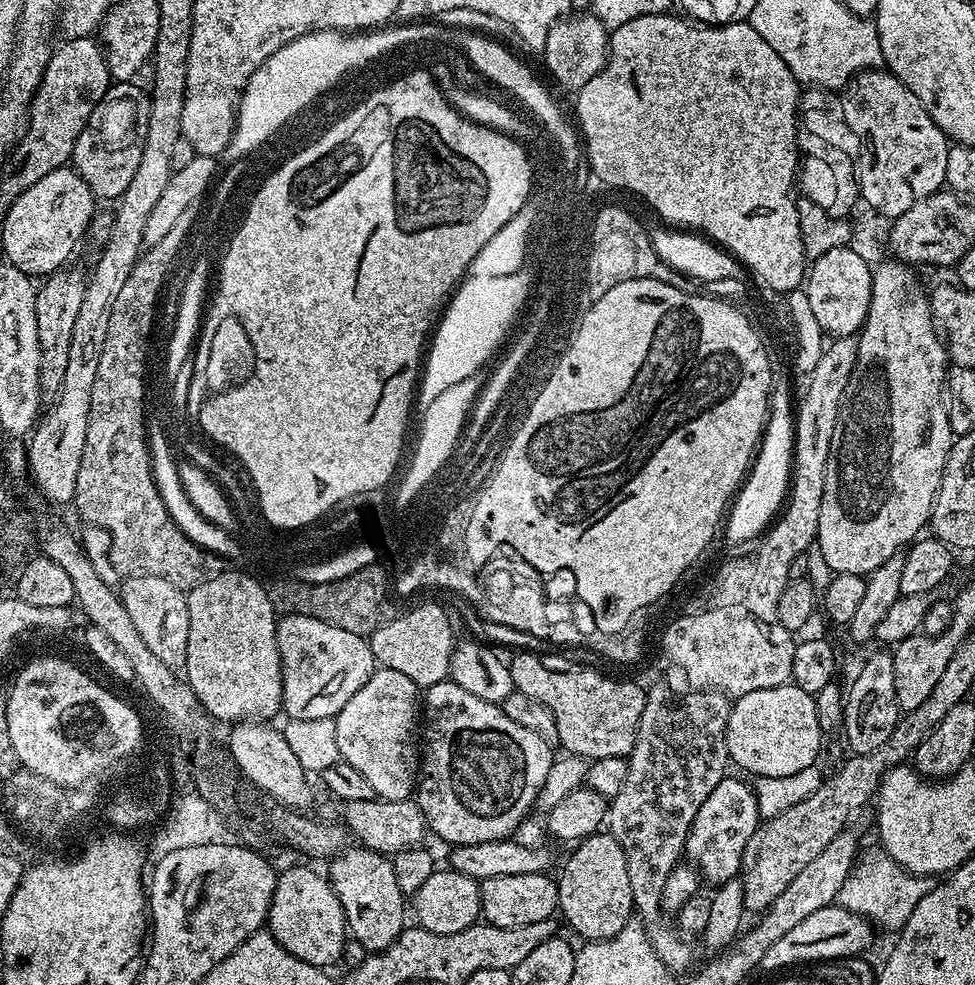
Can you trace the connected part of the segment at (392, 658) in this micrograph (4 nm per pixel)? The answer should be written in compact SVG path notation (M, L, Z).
M420 604L401 616L400 613L393 615L391 620L378 626L370 637L372 657L377 665L406 674L406 678L410 678L410 682L414 682L420 690L427 690L449 679L450 658L457 643L457 637L452 637L452 620L440 604Z

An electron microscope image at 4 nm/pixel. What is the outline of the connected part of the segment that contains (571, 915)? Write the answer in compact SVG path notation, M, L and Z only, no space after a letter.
M607 830L588 836L573 848L576 849L569 854L558 875L559 915L568 919L569 926L581 936L581 941L614 938L634 914L626 853Z

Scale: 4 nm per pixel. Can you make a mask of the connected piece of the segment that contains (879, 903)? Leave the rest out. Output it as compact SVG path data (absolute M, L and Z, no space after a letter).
M876 848L859 853L852 873L842 886L838 904L841 908L867 918L877 929L885 928L888 932L899 933L908 924L910 914L914 914L914 906L918 906L918 902L926 898L934 884L929 877L907 872L902 865L896 864L887 852Z

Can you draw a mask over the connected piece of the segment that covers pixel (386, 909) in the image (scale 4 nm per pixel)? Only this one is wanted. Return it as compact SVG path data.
M348 846L333 856L326 871L338 902L342 902L344 917L351 939L365 947L368 954L386 950L406 927L404 903L406 897L394 878L394 866L385 853L375 852L363 846Z

